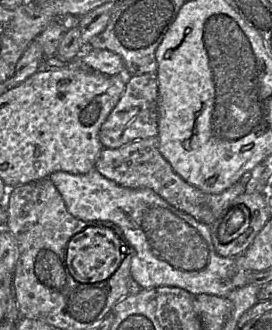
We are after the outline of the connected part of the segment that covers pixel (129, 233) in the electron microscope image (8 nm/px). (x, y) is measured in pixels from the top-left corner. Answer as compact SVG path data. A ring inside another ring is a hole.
M95 169L85 174L57 171L47 177L60 193L68 212L86 222L111 222L118 226L128 249L132 250L130 276L141 289L162 286L178 287L192 296L209 294L227 297L232 291L229 281L238 272L235 258L222 257L215 251L210 227L183 213L148 188L130 189L105 178Z

